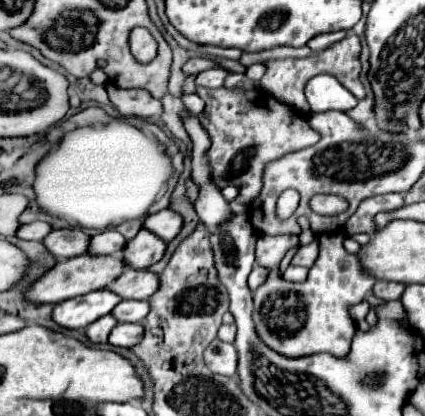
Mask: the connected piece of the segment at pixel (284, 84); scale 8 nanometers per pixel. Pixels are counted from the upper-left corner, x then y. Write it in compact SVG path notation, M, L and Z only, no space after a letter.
M347 36L343 38L341 42L329 46L327 50L315 52L315 54L311 54L311 56L307 56L307 58L301 58L301 60L285 58L285 60L263 62L265 68L267 68L267 72L265 72L265 76L261 78L261 88L263 88L265 92L271 92L273 98L277 98L279 102L291 106L293 110L307 113L310 111L310 108L304 94L305 84L307 84L313 76L327 72L327 74L333 74L355 98L363 98L363 96L365 96L365 90L363 90L363 84L361 84L361 80L359 80L359 74L361 74L359 52L361 52L359 38L357 38L357 36Z

